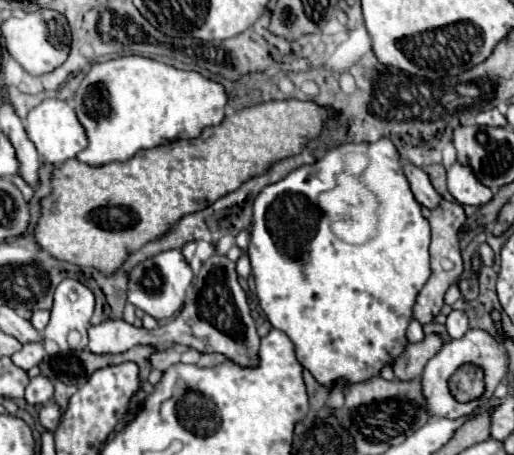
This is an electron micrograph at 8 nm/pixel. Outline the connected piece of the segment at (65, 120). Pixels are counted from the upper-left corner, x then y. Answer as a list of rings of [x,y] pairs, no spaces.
[[[45,99],[35,109],[31,109],[25,121],[25,131],[27,137],[33,141],[35,149],[39,151],[39,157],[51,165],[61,165],[87,147],[85,129],[81,127],[73,107],[61,99]]]

